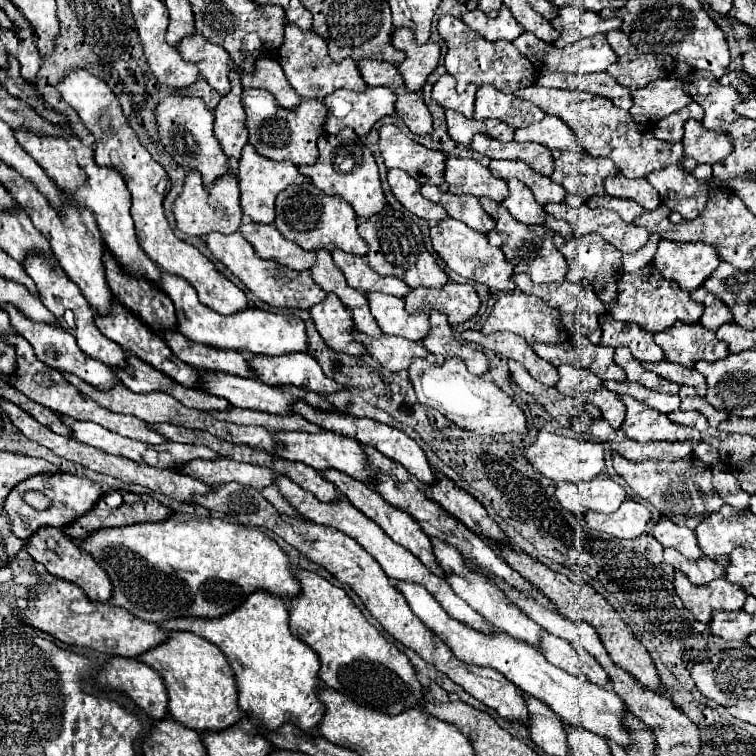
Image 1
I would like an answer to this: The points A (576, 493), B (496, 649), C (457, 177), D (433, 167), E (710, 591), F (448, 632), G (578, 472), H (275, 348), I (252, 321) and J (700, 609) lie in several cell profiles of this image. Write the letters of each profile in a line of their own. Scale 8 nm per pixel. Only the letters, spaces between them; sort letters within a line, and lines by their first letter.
A
B F
C
D
E J
G
H I

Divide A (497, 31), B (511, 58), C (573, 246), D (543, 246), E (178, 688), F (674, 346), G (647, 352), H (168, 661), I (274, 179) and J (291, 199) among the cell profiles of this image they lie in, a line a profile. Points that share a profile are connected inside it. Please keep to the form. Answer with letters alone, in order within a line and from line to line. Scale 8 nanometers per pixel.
A
B
C
D
E H
F
G
I
J

